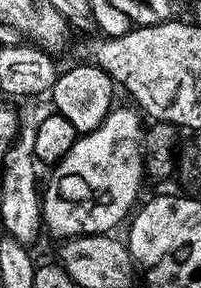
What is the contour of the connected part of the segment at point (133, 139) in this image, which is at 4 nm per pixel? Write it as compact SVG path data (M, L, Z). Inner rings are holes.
M128 106L122 107L120 114L119 110L108 114L104 123L88 134L79 135L74 148L70 148L70 152L66 152L66 156L51 171L52 179L49 180L48 187L43 187L42 190L42 222L47 233L49 230L50 233L57 234L57 239L67 240L78 238L82 234L106 234L115 231L115 226L124 217L125 221L137 205L136 197L140 194L140 185L146 182L142 145L146 126L145 123L140 123L141 111Z

